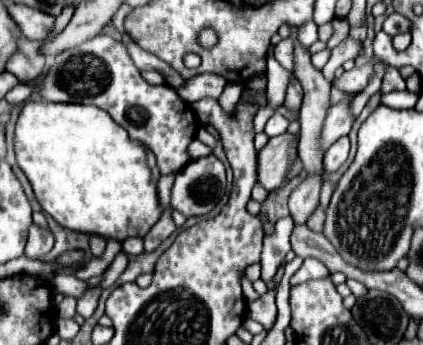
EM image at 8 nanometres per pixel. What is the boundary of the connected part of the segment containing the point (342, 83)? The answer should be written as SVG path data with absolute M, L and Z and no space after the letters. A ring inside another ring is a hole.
M373 58L373 60L369 60L365 66L361 66L361 68L353 68L353 70L349 70L349 72L343 72L343 76L339 76L339 78L333 78L333 86L337 88L337 90L341 90L341 92L361 92L365 86L367 86L367 80L369 80L369 76L371 76L371 72L373 72L373 64L375 62L379 62L377 58Z

